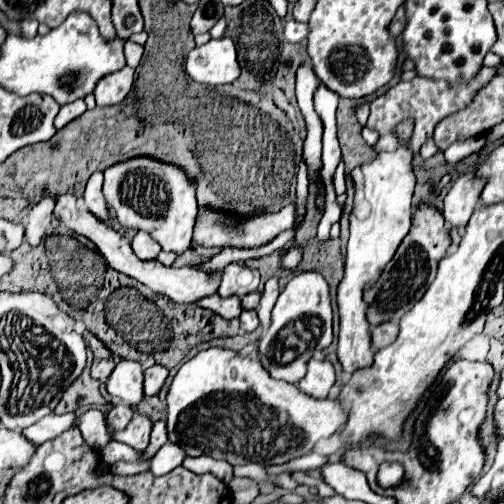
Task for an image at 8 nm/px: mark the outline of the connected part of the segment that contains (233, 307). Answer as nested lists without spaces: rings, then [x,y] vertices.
[[[210,294],[206,298],[200,298],[196,302],[198,306],[206,308],[206,310],[212,310],[214,314],[226,318],[226,320],[232,320],[232,318],[238,318],[240,316],[240,298],[236,296],[228,296],[228,298],[222,298],[218,294]]]

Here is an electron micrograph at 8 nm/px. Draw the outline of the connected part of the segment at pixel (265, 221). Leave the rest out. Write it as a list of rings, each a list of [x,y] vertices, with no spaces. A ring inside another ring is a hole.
[[[294,202],[276,214],[256,214],[248,222],[234,214],[212,214],[210,210],[204,210],[198,214],[198,220],[194,226],[194,242],[200,246],[210,246],[210,248],[224,248],[224,246],[256,248],[270,242],[280,232],[288,230],[292,224],[294,224]]]

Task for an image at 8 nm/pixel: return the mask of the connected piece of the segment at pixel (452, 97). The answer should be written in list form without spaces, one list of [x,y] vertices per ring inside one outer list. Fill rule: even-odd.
[[[482,68],[470,82],[458,82],[458,84],[448,84],[446,80],[430,80],[430,78],[414,78],[412,82],[398,82],[384,96],[376,98],[370,104],[370,118],[366,126],[380,132],[378,146],[382,150],[394,150],[396,148],[396,136],[392,134],[394,126],[404,118],[414,118],[416,124],[414,124],[414,136],[410,138],[410,148],[418,152],[420,146],[426,142],[426,138],[432,136],[436,122],[440,122],[440,118],[446,118],[448,114],[454,114],[456,110],[462,110],[462,106],[466,106],[468,100],[472,100],[472,94],[476,94],[476,90],[484,86],[484,82],[490,82],[492,74],[496,74],[496,68]]]

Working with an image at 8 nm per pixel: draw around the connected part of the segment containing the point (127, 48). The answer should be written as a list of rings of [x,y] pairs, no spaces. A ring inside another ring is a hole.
[[[127,40],[124,45],[124,55],[126,64],[133,69],[136,69],[140,63],[144,52],[144,47],[135,42]]]

